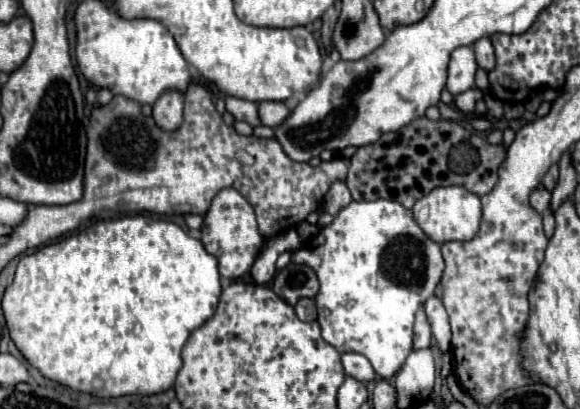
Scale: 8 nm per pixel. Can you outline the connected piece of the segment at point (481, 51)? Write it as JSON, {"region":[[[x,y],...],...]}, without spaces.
{"region":[[[481,38],[473,44],[475,48],[475,58],[479,68],[483,68],[485,72],[491,72],[495,68],[495,54],[493,54],[493,46],[489,42],[489,38]]]}

